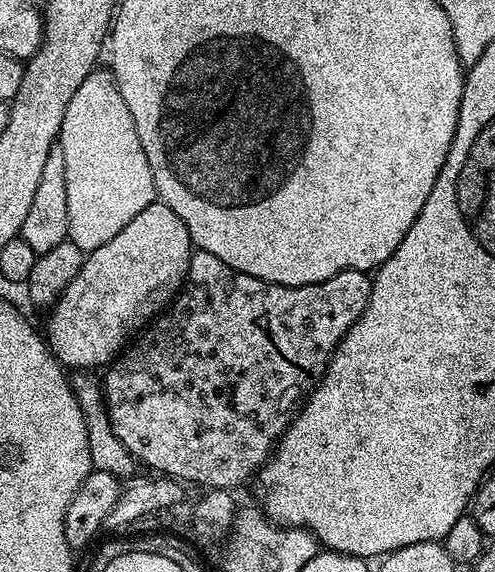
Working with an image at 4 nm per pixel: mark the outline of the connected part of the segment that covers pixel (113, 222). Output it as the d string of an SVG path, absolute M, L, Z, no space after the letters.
M93 70L82 86L74 90L74 98L70 98L70 106L66 106L58 137L58 147L62 150L66 166L68 239L85 254L98 250L98 246L106 246L106 242L110 242L118 230L138 218L138 214L157 199L154 174L150 170L150 162L146 162L142 142L138 142L134 118L130 118L130 110L116 88L116 81L107 71L100 71Z

